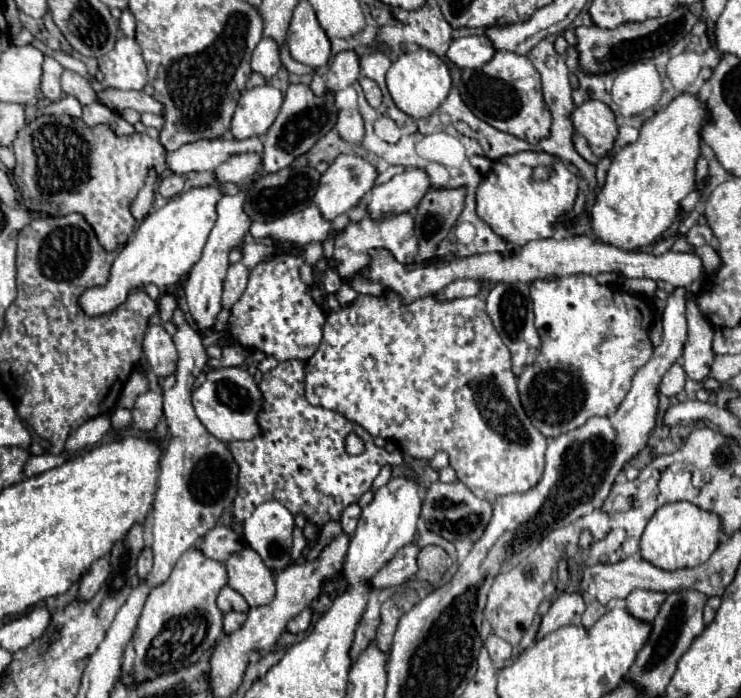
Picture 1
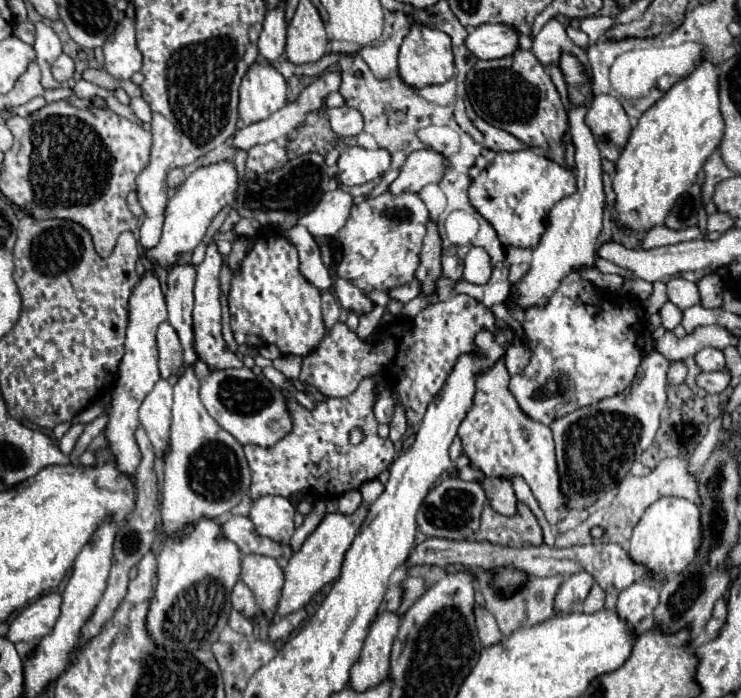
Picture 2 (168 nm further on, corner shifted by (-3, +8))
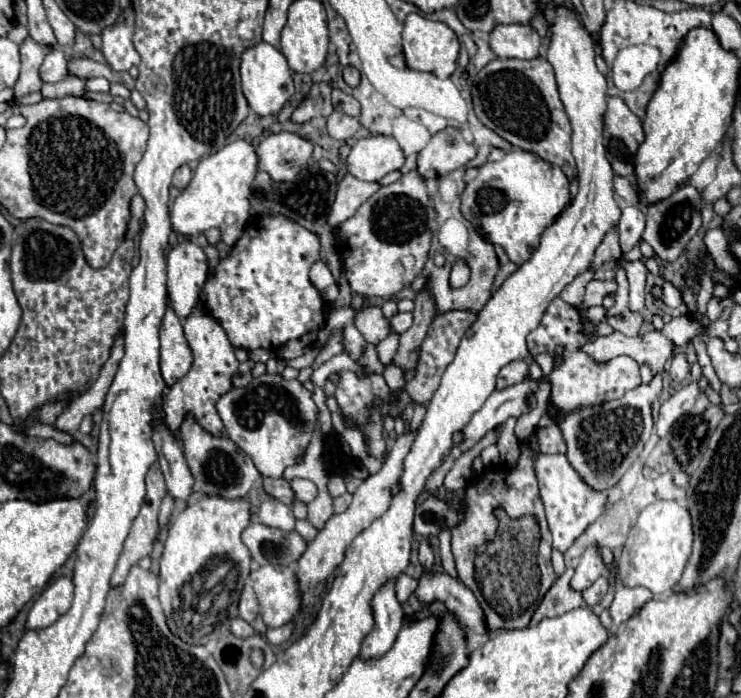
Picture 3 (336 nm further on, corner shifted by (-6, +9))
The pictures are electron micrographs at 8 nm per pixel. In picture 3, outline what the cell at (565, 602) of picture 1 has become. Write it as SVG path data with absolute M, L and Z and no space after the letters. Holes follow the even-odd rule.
M588 545L584 555L580 557L580 565L576 567L576 573L570 581L570 585L576 591L584 591L604 573L606 573L606 565L600 557L600 545Z

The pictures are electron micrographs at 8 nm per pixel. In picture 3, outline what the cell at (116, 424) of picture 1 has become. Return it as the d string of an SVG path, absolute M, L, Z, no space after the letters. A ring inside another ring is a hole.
M154 463L148 469L146 489L148 489L148 493L146 493L146 499L142 503L142 509L140 509L138 517L132 521L130 533L124 541L124 549L120 553L116 571L112 575L112 585L124 583L128 569L132 565L136 565L138 559L152 553L152 545L154 545L154 539L158 535L158 509L160 509L160 503L166 495L164 477L162 477L158 463Z

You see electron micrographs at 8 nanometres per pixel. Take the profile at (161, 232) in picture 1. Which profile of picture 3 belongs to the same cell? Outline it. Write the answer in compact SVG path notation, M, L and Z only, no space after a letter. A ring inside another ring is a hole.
M236 139L228 143L224 149L204 157L190 181L190 185L176 197L172 207L172 229L178 235L200 235L218 225L222 233L222 241L233 247L248 225L250 217L250 185L258 171L258 155L256 147L246 139Z

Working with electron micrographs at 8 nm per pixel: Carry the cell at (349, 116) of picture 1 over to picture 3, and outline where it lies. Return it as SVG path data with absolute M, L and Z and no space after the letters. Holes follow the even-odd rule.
M334 111L334 113L328 117L326 129L328 129L328 135L330 135L332 139L346 141L346 139L352 139L352 137L356 135L356 131L360 129L360 123L358 123L358 119L350 117L350 115L344 115L344 113L340 113L340 111Z

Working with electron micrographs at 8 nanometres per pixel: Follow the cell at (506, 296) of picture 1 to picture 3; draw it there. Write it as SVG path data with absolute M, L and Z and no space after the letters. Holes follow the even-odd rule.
M512 361L506 367L502 367L498 379L496 379L496 389L504 389L510 385L516 385L528 377L528 363L526 361Z

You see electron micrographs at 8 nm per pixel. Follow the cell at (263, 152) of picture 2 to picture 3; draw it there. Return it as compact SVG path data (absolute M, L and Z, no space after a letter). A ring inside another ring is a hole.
M280 131L268 135L256 151L260 157L258 169L266 171L278 183L290 183L308 165L314 143L296 133Z

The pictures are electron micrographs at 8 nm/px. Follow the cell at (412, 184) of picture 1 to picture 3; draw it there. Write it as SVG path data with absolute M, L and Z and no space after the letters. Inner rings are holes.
M446 127L432 135L430 143L418 155L418 173L424 179L440 179L454 169L464 167L476 157L476 145L468 143L460 129Z

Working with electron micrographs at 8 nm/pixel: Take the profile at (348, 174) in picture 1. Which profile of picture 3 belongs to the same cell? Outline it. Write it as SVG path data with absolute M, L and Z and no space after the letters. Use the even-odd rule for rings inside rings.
M372 135L372 137L358 139L346 159L348 173L352 173L360 181L380 181L386 173L396 171L402 165L404 165L404 153L400 145L396 143L396 139L390 135Z

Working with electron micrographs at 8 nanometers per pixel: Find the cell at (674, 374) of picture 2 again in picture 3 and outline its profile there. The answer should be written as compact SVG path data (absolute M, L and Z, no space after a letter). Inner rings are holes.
M676 353L672 357L672 365L670 365L670 377L672 381L678 381L682 383L690 373L690 363L686 361L686 355L684 353Z

